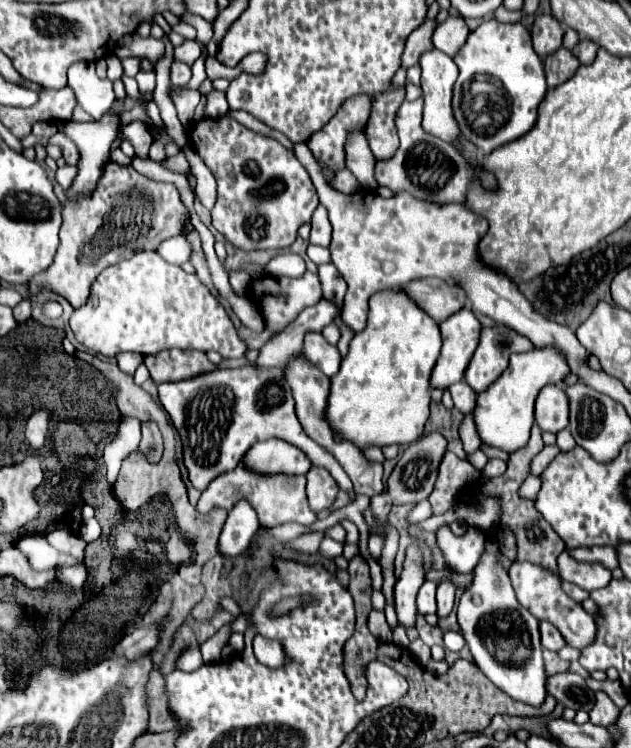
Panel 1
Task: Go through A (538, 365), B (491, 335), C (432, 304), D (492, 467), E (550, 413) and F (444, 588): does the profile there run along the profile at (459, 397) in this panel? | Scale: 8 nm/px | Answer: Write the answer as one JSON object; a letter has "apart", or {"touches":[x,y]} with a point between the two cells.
{"A":{"touches":[474,402]},"B":{"touches":[470,386]},"C":"apart","D":"apart","E":"apart","F":"apart"}

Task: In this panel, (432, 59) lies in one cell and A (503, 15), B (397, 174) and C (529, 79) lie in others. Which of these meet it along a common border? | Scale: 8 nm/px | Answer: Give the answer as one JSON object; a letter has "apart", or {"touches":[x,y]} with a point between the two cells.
{"A":"apart","B":{"touches":[429,131]},"C":{"touches":[451,96]}}

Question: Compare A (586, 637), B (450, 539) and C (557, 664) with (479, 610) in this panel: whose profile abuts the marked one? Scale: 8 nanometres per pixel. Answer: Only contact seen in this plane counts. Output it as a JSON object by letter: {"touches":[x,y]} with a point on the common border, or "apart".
{"A":{"touches":[518,600]},"B":{"touches":[481,555]},"C":{"touches":[544,663]}}

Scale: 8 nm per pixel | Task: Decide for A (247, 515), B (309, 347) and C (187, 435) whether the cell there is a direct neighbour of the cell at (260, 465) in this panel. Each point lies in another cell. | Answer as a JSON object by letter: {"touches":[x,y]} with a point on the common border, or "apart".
{"A":"apart","B":"apart","C":{"touches":[285,442]}}

